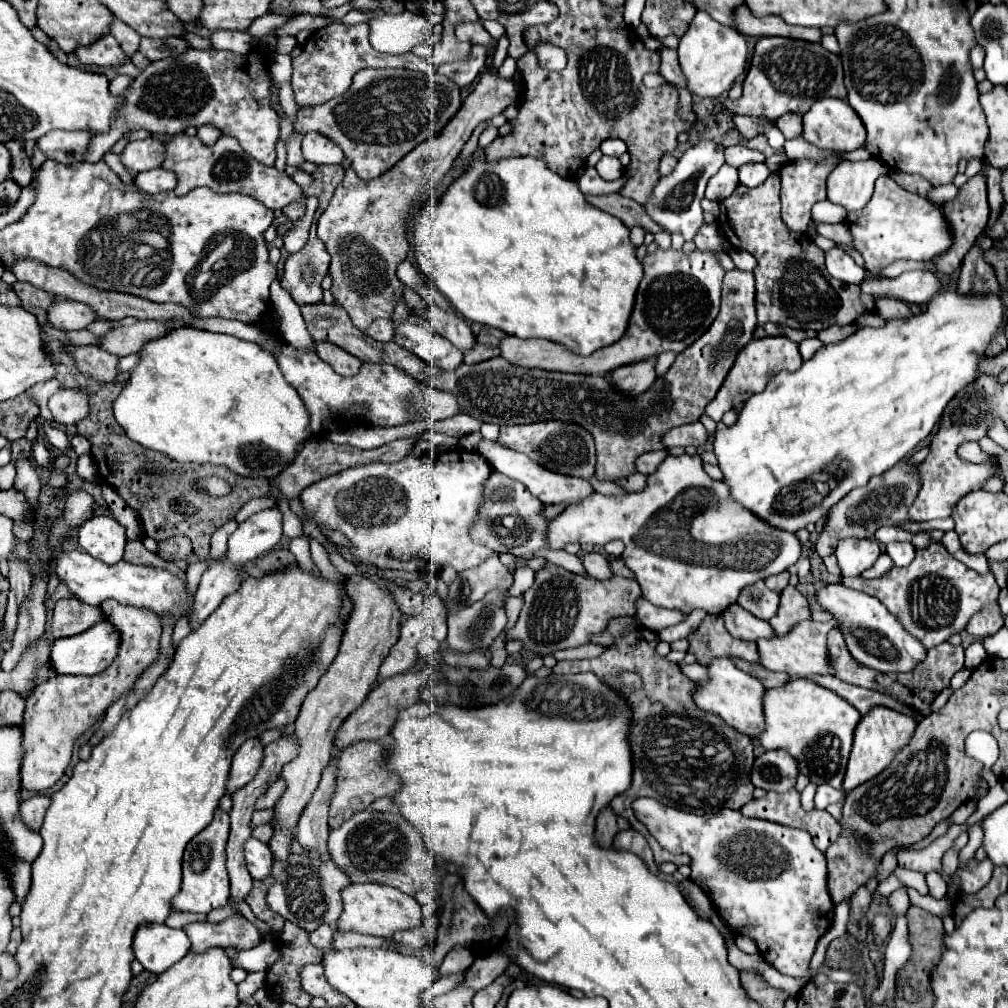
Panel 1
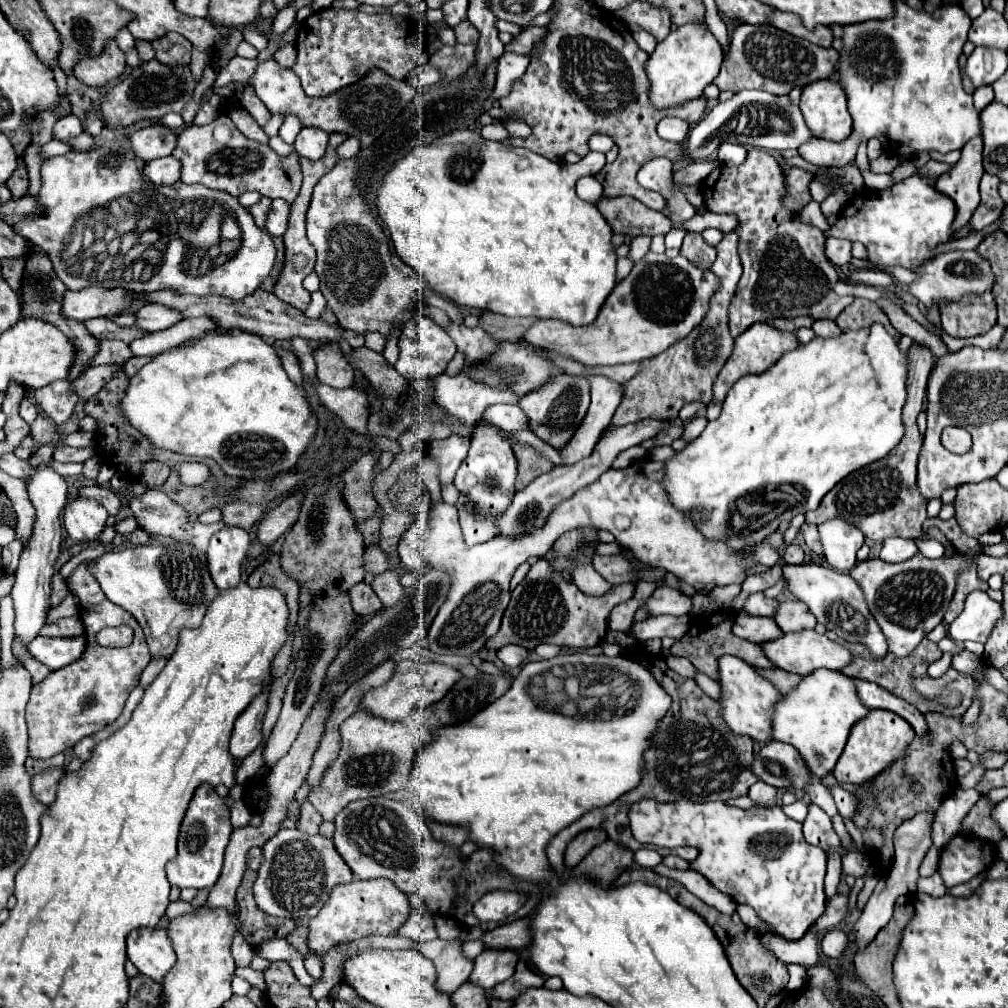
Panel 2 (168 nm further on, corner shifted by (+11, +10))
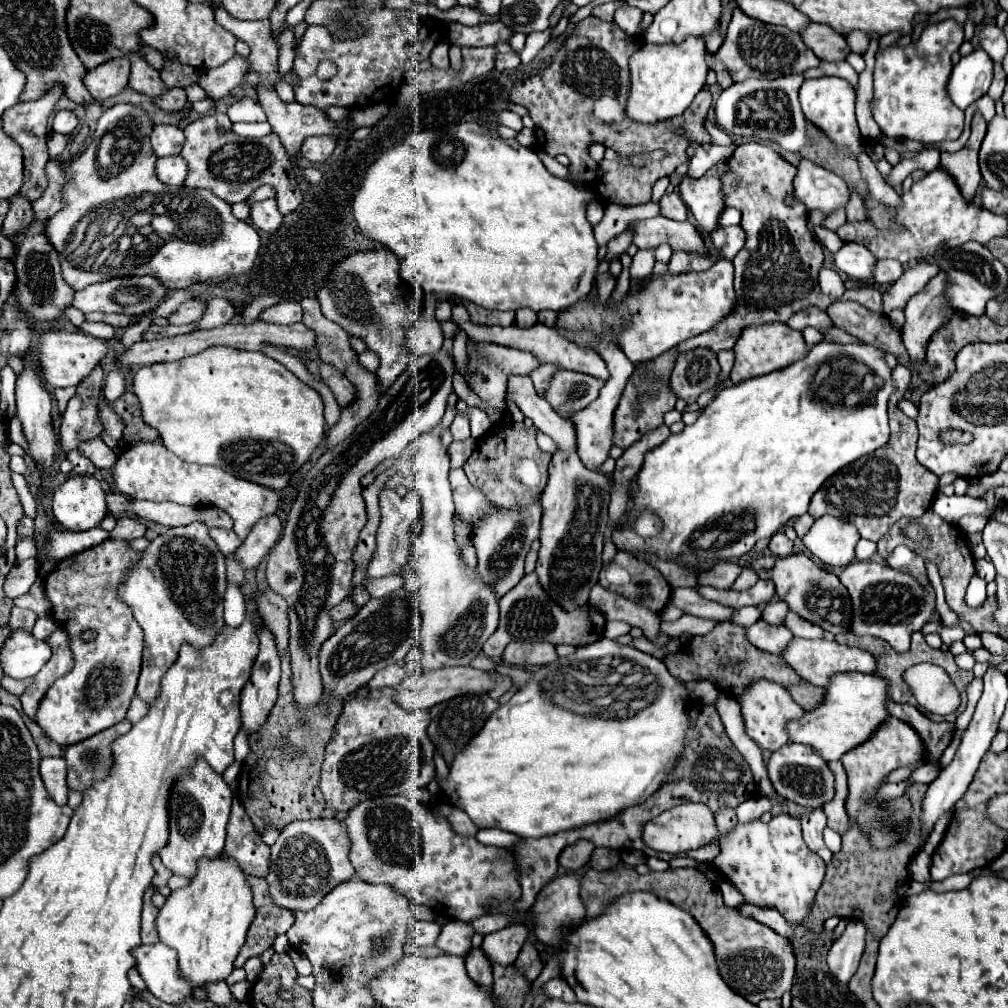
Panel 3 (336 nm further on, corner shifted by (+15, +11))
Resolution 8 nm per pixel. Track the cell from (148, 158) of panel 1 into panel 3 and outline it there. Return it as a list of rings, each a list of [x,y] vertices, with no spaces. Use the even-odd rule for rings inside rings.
[[[158,125],[152,131],[152,149],[156,157],[168,157],[168,155],[180,155],[184,147],[184,133],[182,129],[174,125]]]

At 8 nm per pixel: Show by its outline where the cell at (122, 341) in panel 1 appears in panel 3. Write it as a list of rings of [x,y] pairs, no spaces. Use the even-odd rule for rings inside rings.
[[[192,299],[192,301],[186,301],[174,315],[168,317],[170,325],[184,325],[184,323],[196,323],[202,315],[204,315],[204,309],[206,309],[206,301],[200,301],[200,299]]]

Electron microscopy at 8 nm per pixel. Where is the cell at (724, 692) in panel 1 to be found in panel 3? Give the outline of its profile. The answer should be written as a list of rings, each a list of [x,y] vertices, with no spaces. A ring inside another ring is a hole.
[[[760,679],[758,683],[752,683],[752,687],[748,691],[744,691],[738,697],[740,705],[742,705],[742,717],[744,717],[744,725],[746,725],[746,733],[762,747],[768,751],[778,751],[782,745],[788,743],[788,731],[786,731],[786,723],[800,719],[804,715],[804,709],[800,705],[796,705],[796,701],[790,697],[788,689]]]

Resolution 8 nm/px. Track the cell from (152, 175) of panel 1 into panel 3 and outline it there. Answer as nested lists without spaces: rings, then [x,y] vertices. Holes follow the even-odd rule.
[[[176,155],[176,157],[160,157],[156,163],[158,179],[166,185],[184,185],[184,179],[188,175],[188,163]]]

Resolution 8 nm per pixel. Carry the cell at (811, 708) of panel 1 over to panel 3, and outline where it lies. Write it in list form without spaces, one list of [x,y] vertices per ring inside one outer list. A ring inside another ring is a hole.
[[[840,673],[832,677],[832,683],[826,689],[826,699],[824,703],[814,709],[812,713],[806,713],[802,719],[798,721],[790,721],[788,723],[788,735],[792,743],[804,743],[810,745],[812,749],[816,749],[816,753],[820,753],[820,757],[824,761],[838,761],[844,753],[848,753],[850,749],[862,745],[864,741],[868,741],[876,729],[890,719],[888,713],[888,681],[878,677],[878,675],[864,675],[864,673]]]

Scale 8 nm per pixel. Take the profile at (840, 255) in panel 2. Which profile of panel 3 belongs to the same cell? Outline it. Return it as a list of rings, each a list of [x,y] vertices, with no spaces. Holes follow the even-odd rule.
[[[844,243],[844,247],[834,255],[836,267],[844,271],[854,281],[870,281],[876,257],[860,243]]]

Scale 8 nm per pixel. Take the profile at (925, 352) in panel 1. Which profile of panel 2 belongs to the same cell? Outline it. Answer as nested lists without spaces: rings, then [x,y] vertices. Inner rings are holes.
[[[872,324],[870,328],[864,330],[848,330],[842,332],[840,336],[834,338],[814,338],[808,344],[800,344],[796,350],[786,352],[774,366],[770,366],[766,372],[760,374],[750,374],[750,376],[742,376],[728,392],[728,400],[724,400],[722,404],[722,412],[716,420],[708,422],[708,426],[704,428],[704,432],[692,440],[682,452],[678,452],[672,460],[666,462],[666,478],[664,478],[664,486],[666,492],[670,494],[672,504],[682,510],[682,512],[690,512],[698,506],[704,508],[704,518],[700,524],[700,530],[706,538],[710,540],[724,540],[728,542],[732,548],[742,550],[748,546],[754,546],[756,542],[764,540],[766,536],[770,536],[780,522],[784,520],[792,520],[796,514],[806,514],[808,510],[816,510],[816,506],[820,504],[820,500],[824,498],[826,492],[830,492],[842,478],[846,478],[850,472],[864,468],[866,464],[872,464],[874,460],[884,458],[904,436],[904,422],[902,422],[902,408],[906,404],[906,380],[908,380],[908,350],[902,352],[898,346],[898,340],[888,334],[884,330],[882,324]],[[782,484],[794,486],[790,490],[772,490],[778,488]]]

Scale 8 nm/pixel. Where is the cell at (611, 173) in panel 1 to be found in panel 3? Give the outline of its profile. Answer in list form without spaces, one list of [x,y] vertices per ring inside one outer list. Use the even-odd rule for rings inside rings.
[[[460,123],[460,125],[450,125],[446,131],[440,131],[440,133],[434,133],[434,131],[410,133],[402,143],[382,151],[380,157],[366,169],[364,179],[360,181],[360,187],[354,197],[352,213],[364,237],[376,243],[382,243],[386,249],[390,249],[396,255],[400,263],[400,277],[406,283],[422,287],[426,293],[466,297],[484,309],[516,311],[520,307],[530,307],[534,311],[542,311],[542,309],[564,311],[570,305],[574,305],[580,297],[592,291],[592,283],[594,283],[594,275],[598,267],[598,259],[596,259],[598,245],[594,241],[592,225],[586,221],[586,207],[592,199],[598,199],[598,197],[592,191],[578,189],[570,181],[554,177],[542,165],[536,151],[522,147],[516,139],[502,139],[496,133],[496,129],[488,129],[488,127],[480,127],[472,123]]]

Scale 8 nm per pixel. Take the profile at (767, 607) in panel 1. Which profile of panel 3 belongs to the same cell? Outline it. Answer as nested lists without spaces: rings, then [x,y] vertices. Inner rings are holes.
[[[770,601],[764,609],[762,609],[762,619],[770,625],[782,625],[788,613],[788,605],[784,601]]]

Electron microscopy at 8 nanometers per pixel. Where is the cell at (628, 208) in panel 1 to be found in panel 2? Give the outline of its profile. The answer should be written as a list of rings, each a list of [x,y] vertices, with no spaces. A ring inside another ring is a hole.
[[[602,196],[596,206],[606,216],[612,230],[620,234],[656,236],[666,234],[672,228],[670,220],[662,212],[648,210],[648,206],[628,196],[616,196],[616,198]]]

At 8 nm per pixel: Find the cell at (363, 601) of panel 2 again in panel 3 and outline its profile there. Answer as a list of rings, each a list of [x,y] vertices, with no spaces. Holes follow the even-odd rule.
[[[346,599],[336,609],[332,609],[330,615],[332,615],[334,621],[344,621],[344,619],[350,619],[354,613],[358,613],[358,609],[352,605],[352,599]]]

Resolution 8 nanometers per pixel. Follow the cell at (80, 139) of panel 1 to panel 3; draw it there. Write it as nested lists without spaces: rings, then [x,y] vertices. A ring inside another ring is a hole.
[[[66,109],[58,111],[54,121],[52,121],[52,129],[56,133],[64,133],[64,135],[70,135],[76,129],[76,125],[78,125],[78,117],[72,111],[66,111]]]

